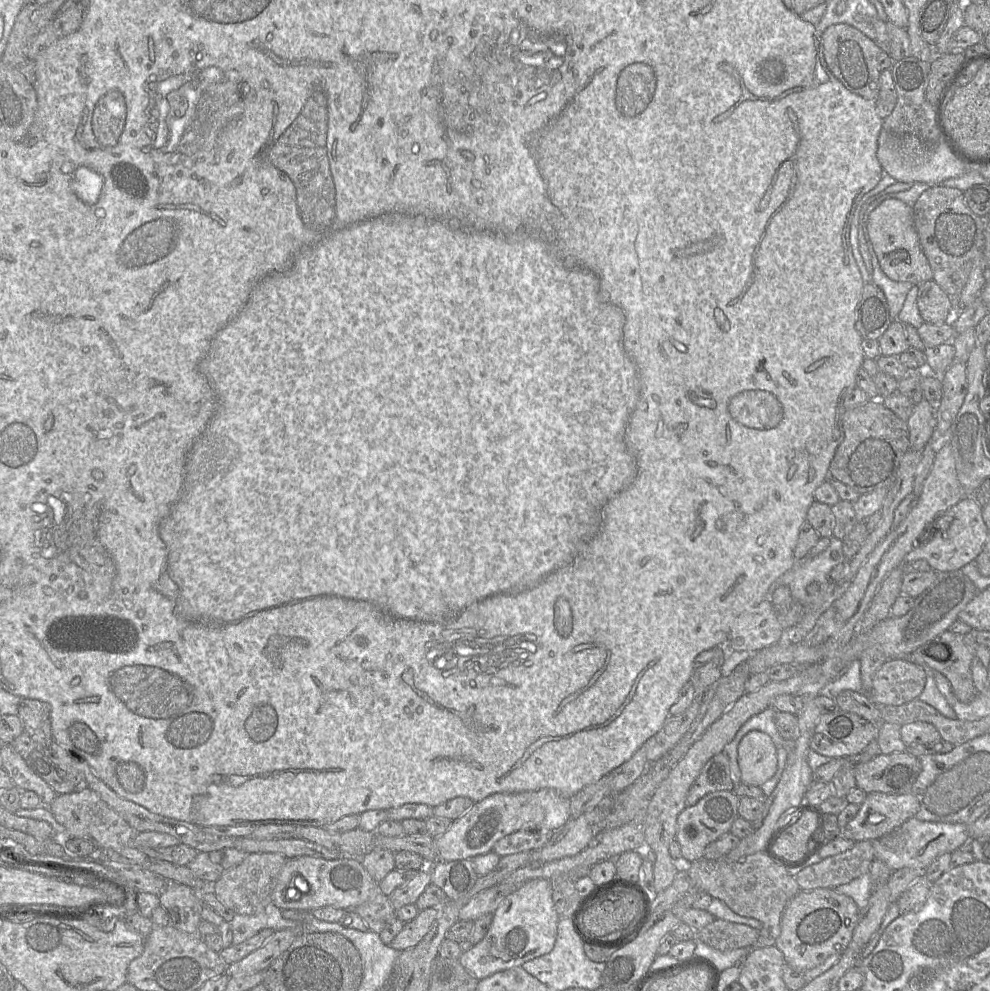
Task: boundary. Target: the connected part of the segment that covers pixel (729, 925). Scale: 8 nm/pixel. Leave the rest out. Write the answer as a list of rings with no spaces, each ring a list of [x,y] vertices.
[[[715,919],[701,930],[696,931],[697,938],[720,951],[752,948],[758,936],[759,931],[751,926],[722,919]]]

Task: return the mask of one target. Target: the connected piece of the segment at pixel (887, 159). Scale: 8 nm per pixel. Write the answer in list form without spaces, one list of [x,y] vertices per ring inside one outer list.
[[[881,129],[878,137],[877,159],[882,170],[897,182],[926,183],[938,186],[945,180],[956,178],[965,173],[965,165],[955,158],[942,142],[938,146],[927,146],[913,135],[895,135]]]

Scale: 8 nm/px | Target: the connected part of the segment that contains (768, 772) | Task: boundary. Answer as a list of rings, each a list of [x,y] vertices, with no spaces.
[[[750,731],[738,745],[740,781],[760,787],[777,771],[777,749],[771,737],[761,731]]]

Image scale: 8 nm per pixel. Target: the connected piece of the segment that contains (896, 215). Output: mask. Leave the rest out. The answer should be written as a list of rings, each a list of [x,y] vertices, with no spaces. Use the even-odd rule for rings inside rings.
[[[890,198],[883,201],[869,215],[868,235],[884,274],[896,282],[919,285],[933,279],[930,264],[922,251],[914,227],[913,208],[901,200]]]

